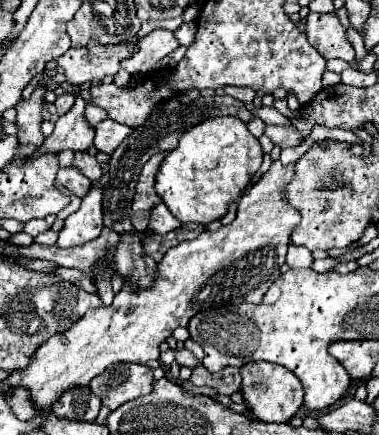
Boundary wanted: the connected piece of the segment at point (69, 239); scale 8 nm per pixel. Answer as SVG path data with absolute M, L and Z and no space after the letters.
M91 190L77 212L73 212L57 238L57 248L71 248L71 246L83 246L91 240L95 240L103 228L103 212L101 212L101 190Z

